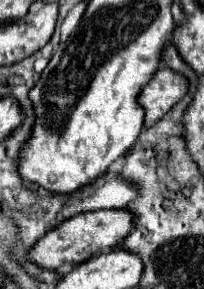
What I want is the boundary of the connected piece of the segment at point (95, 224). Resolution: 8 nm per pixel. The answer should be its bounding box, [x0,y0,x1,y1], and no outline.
[28,208,136,270]

